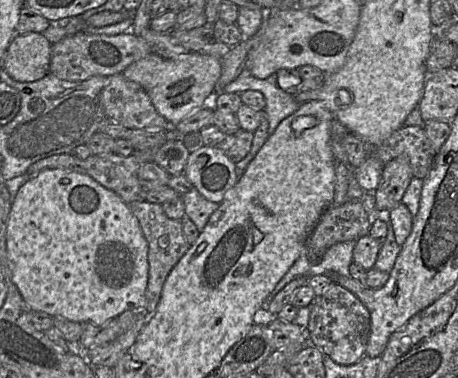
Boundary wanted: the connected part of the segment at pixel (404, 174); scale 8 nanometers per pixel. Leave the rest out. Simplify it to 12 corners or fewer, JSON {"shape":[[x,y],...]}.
{"shape":[[406,155],[387,163],[374,192],[376,208],[393,209],[412,178]]}

